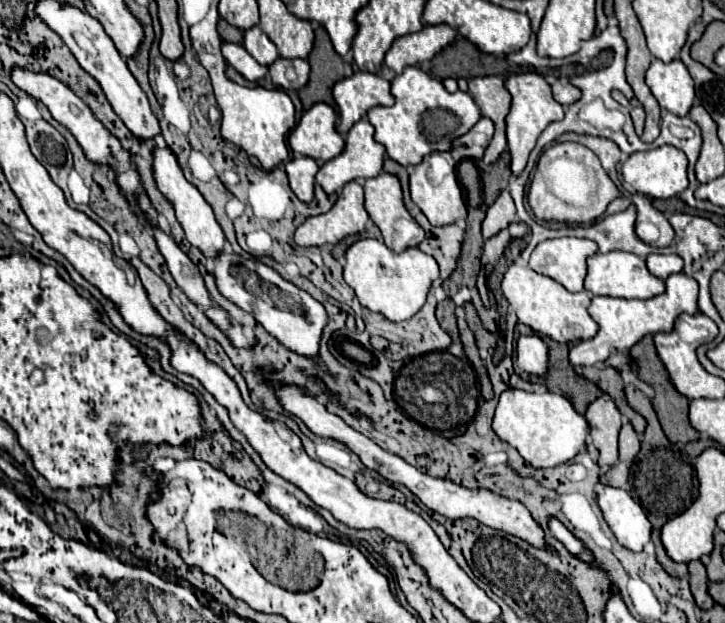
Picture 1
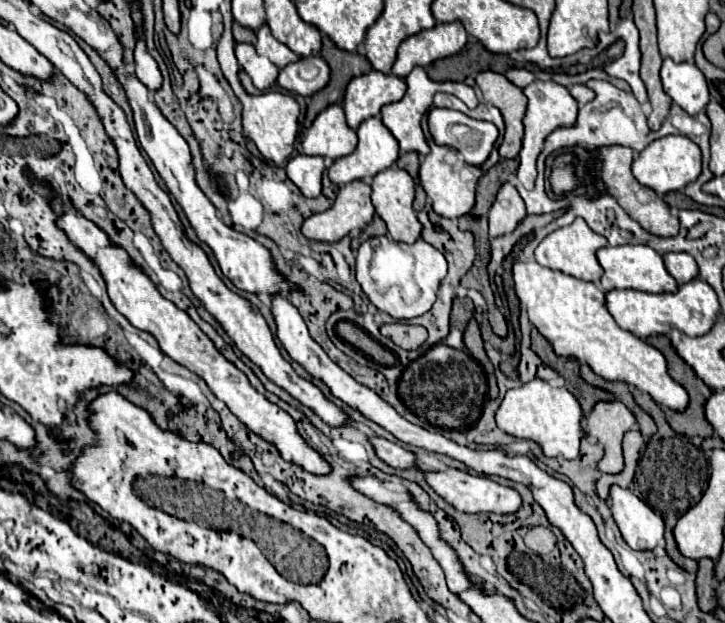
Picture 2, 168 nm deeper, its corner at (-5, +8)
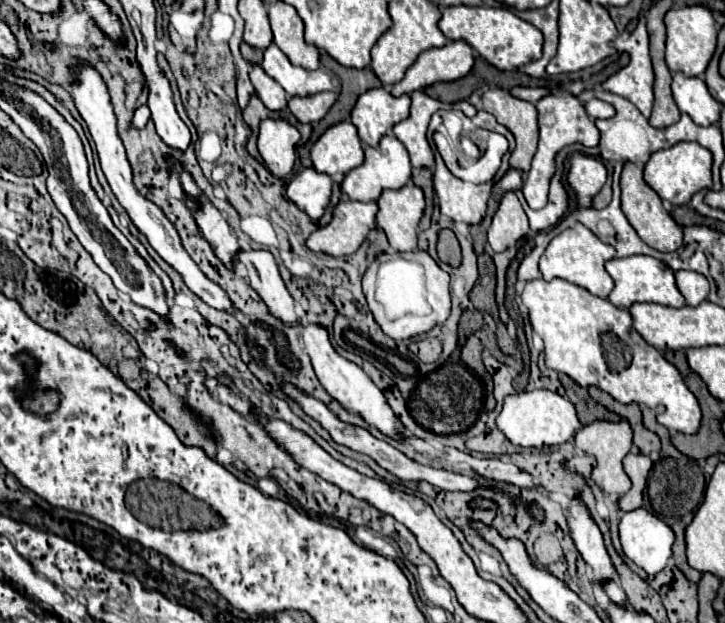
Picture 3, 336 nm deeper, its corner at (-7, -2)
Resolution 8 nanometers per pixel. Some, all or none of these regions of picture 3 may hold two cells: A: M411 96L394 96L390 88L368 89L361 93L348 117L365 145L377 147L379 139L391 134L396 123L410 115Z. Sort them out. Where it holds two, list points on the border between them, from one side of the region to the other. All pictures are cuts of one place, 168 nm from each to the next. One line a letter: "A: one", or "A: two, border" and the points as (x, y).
A: one

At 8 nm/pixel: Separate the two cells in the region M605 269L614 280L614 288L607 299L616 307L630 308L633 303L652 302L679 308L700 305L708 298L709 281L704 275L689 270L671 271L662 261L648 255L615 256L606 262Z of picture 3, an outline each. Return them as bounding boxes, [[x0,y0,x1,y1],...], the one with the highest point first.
[[605,255,684,308],[674,270,709,306]]

